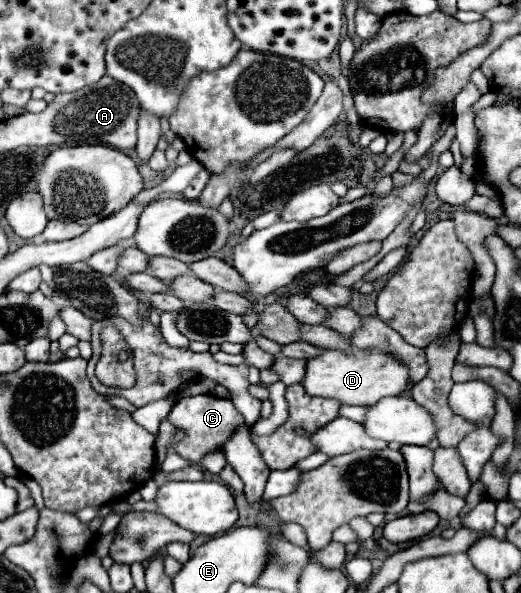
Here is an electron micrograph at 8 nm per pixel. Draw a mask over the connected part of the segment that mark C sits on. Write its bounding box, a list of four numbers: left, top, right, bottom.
[168,394,244,462]

